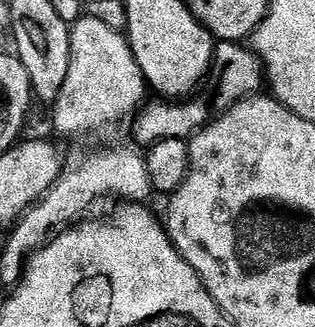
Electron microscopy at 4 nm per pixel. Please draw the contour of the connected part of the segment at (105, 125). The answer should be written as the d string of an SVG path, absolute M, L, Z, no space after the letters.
M83 16L70 26L70 72L66 72L62 92L51 107L52 126L62 137L96 138L122 125L145 105L147 94L150 87L121 31L91 16Z

